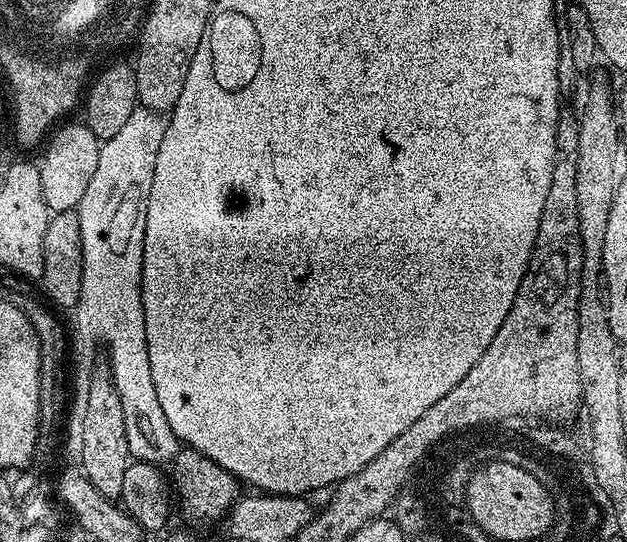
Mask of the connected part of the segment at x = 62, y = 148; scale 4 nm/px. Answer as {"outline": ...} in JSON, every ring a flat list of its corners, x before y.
{"outline":[[64,126,52,131,51,137,43,146,45,155,39,158,43,200,53,214,76,211,77,205,83,200,83,192,87,192,87,184,99,164,101,151,102,139,97,138,89,126]]}

